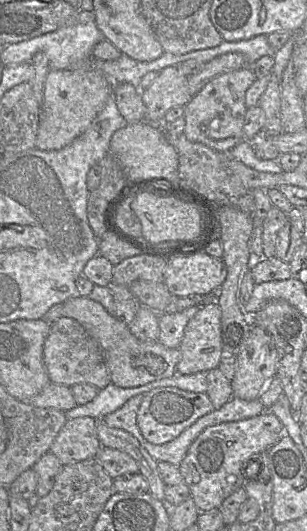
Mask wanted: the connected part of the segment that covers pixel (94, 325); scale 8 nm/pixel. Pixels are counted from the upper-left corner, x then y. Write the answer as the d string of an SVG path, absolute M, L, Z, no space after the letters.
M74 296L63 303L63 316L75 319L96 341L102 351L110 383L121 388L143 386L152 381L172 377L180 360L179 348L168 348L159 341L141 341L124 322L110 315L89 297Z

